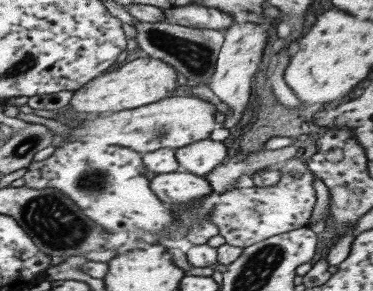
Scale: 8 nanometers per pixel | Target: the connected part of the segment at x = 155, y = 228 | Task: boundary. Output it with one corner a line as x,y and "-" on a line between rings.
66,142
57,147
46,160
33,162
23,175
25,186
32,189
53,187
63,191
80,209
108,235
120,238
152,240
165,235
165,229
175,220
168,206
158,199
151,190
150,180
146,177
147,167
143,162
143,154
130,148
99,147
90,143

